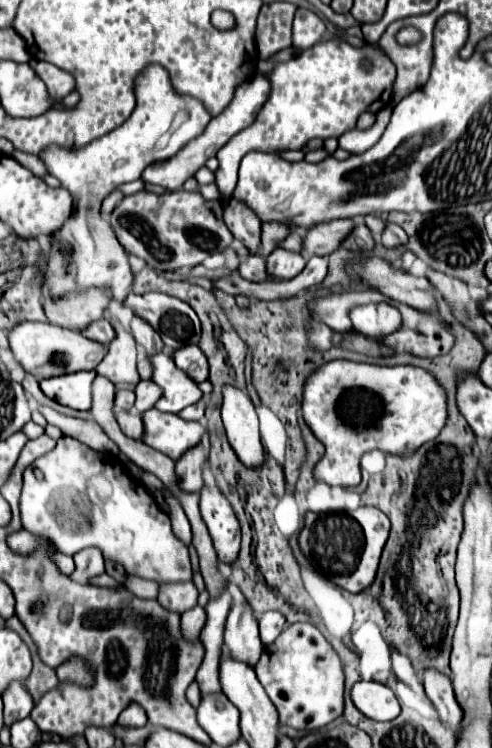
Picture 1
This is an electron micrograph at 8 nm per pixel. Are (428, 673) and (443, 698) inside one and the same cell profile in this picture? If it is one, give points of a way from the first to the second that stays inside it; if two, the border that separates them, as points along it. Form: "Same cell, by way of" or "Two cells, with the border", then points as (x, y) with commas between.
Same cell, by way of (449, 690)

